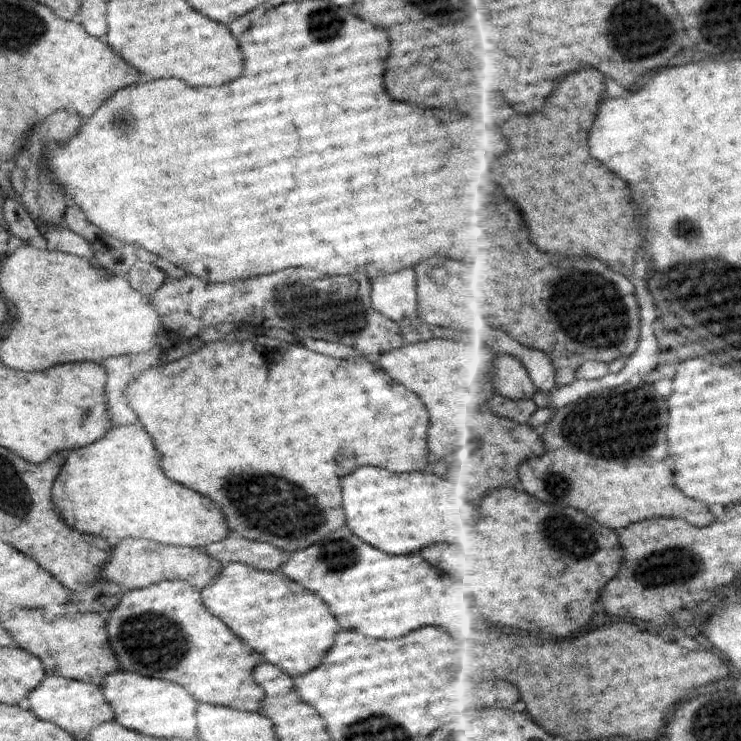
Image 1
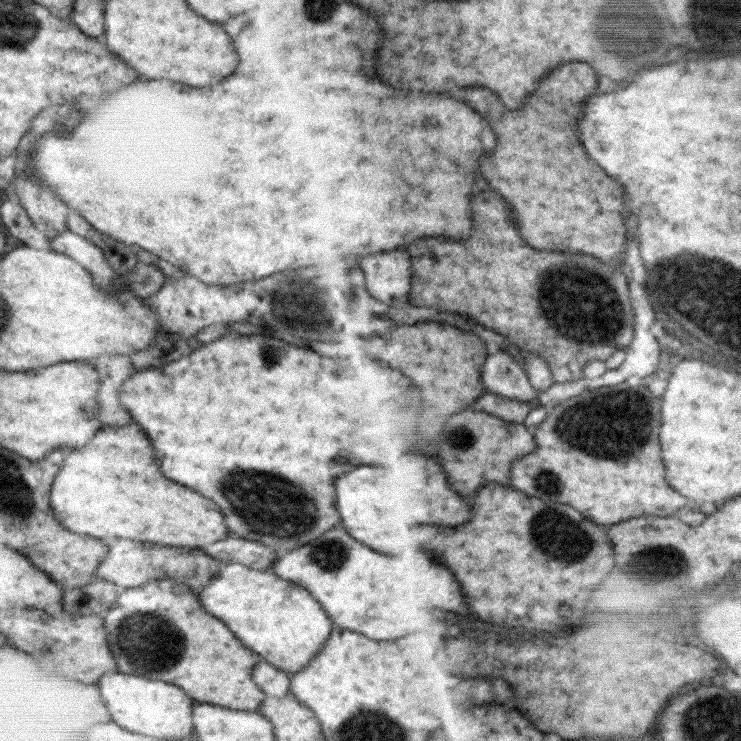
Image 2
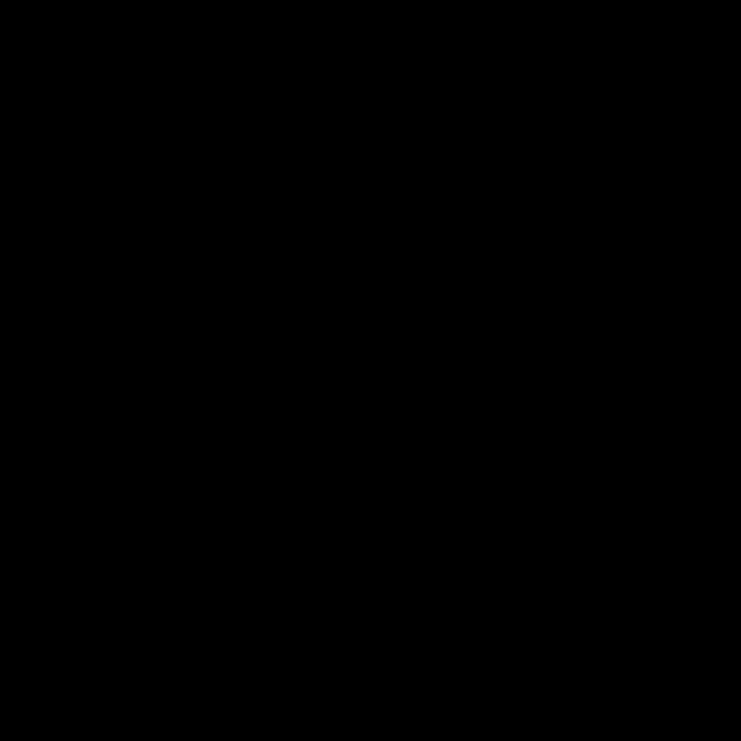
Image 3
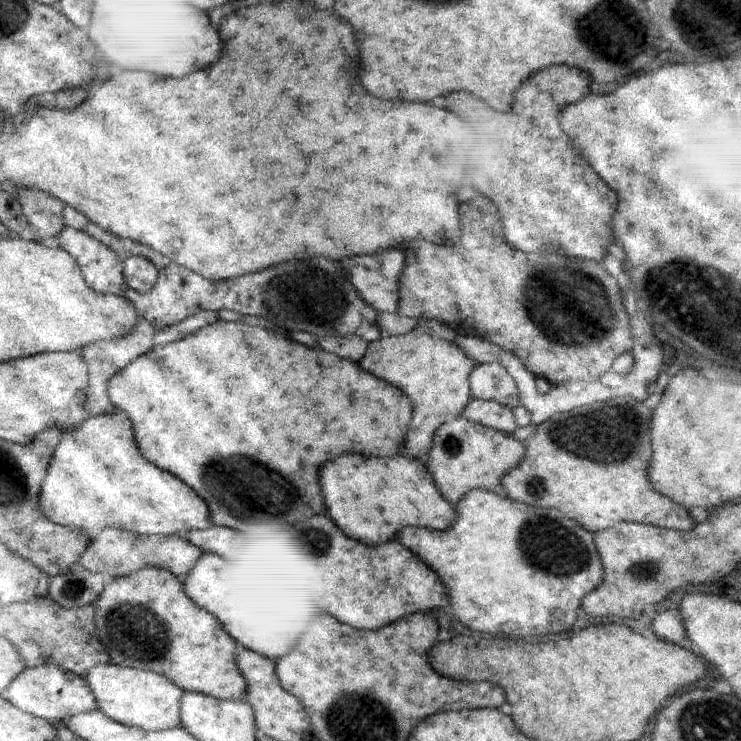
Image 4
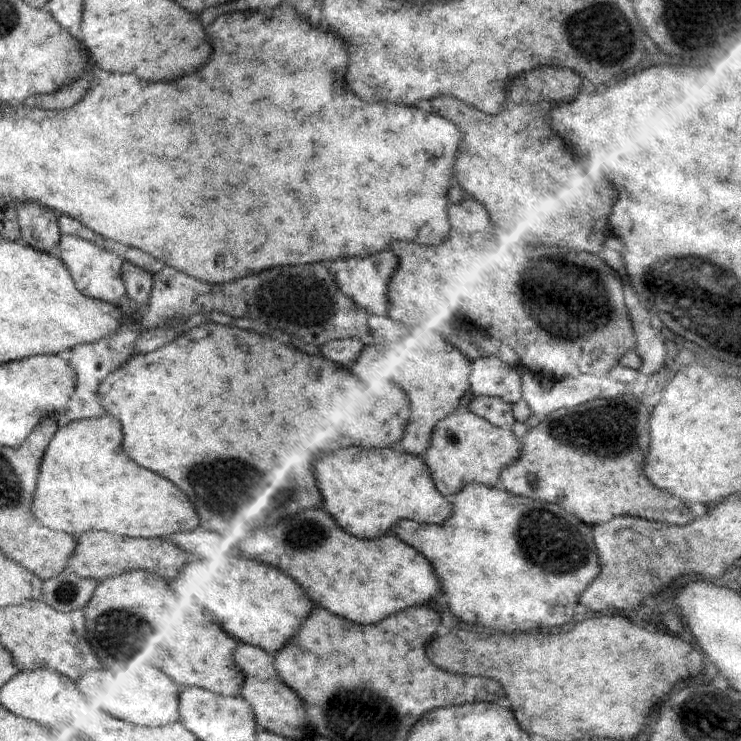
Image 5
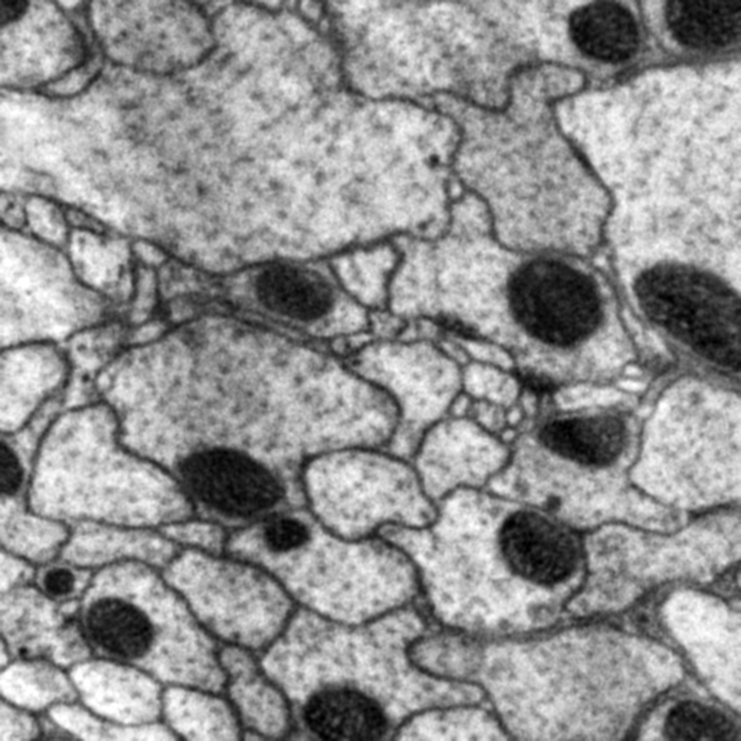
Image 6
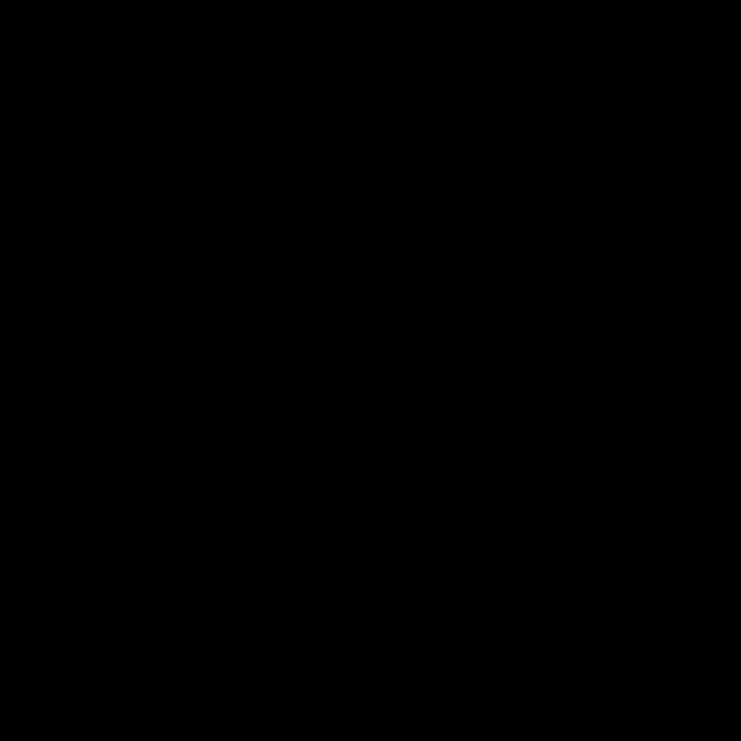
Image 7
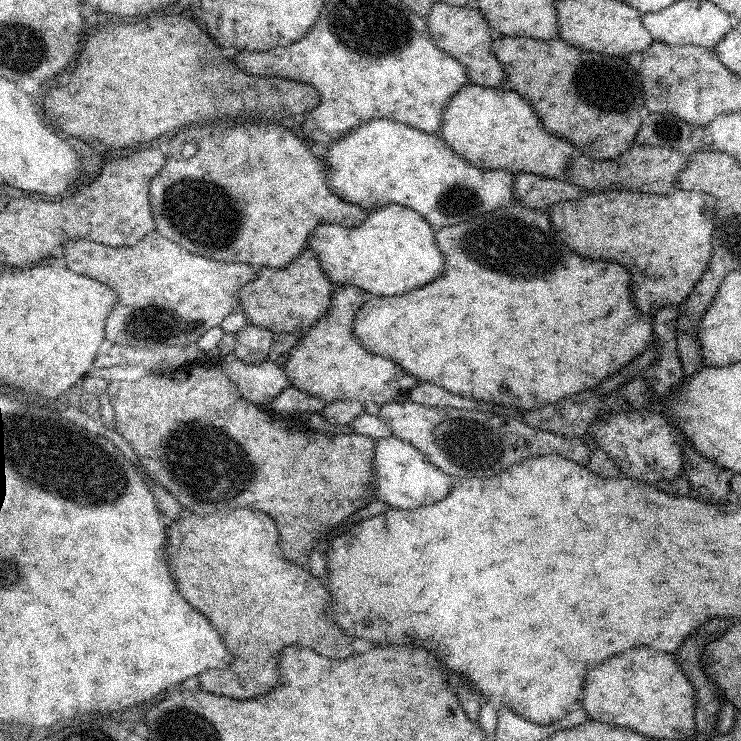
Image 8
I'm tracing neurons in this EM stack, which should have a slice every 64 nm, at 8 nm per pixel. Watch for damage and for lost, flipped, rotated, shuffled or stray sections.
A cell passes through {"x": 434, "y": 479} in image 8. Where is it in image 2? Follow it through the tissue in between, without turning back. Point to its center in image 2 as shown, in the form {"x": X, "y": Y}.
{"x": 388, "y": 275}

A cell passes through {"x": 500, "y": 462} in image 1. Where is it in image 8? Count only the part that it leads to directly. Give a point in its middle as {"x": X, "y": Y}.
{"x": 291, "y": 298}

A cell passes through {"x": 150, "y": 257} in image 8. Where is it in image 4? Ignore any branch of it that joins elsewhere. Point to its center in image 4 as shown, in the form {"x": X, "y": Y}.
{"x": 593, "y": 463}

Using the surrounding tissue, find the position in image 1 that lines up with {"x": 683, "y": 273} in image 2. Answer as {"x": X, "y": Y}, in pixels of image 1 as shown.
{"x": 685, "y": 274}

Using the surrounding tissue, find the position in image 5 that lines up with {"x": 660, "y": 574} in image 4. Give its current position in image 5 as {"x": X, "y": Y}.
{"x": 664, "y": 570}

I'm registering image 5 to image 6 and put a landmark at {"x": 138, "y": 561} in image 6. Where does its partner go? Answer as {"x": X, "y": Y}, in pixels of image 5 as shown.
{"x": 138, "y": 570}

